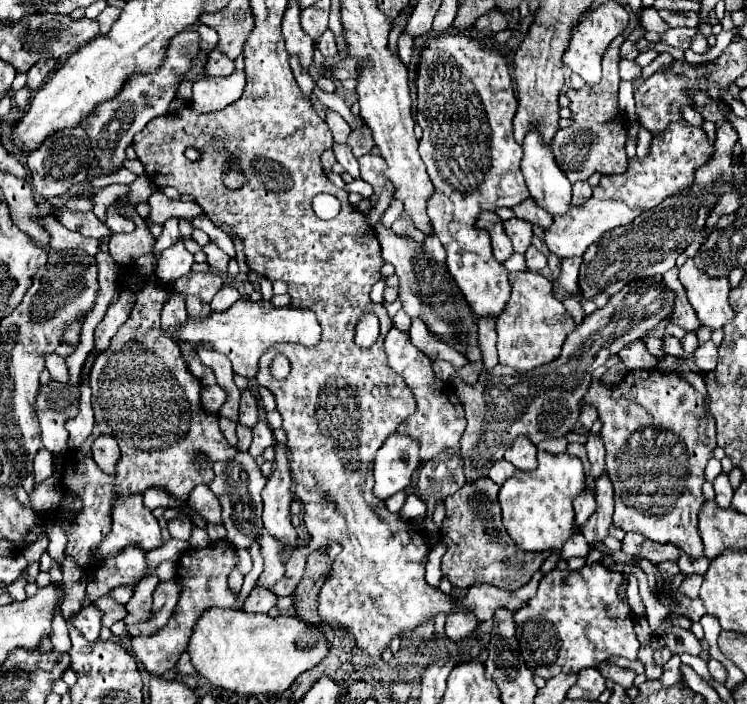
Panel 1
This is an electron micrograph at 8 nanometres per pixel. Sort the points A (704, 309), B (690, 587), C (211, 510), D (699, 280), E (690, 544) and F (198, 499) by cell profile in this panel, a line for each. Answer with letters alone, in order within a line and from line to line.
A D
B
C F
E

